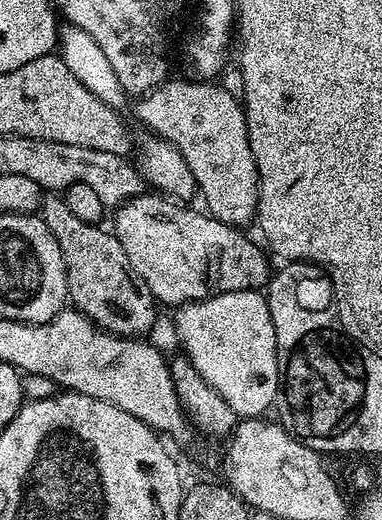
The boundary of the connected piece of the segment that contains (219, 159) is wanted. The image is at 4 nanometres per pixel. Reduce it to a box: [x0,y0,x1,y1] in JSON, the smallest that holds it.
[137,79,258,227]

